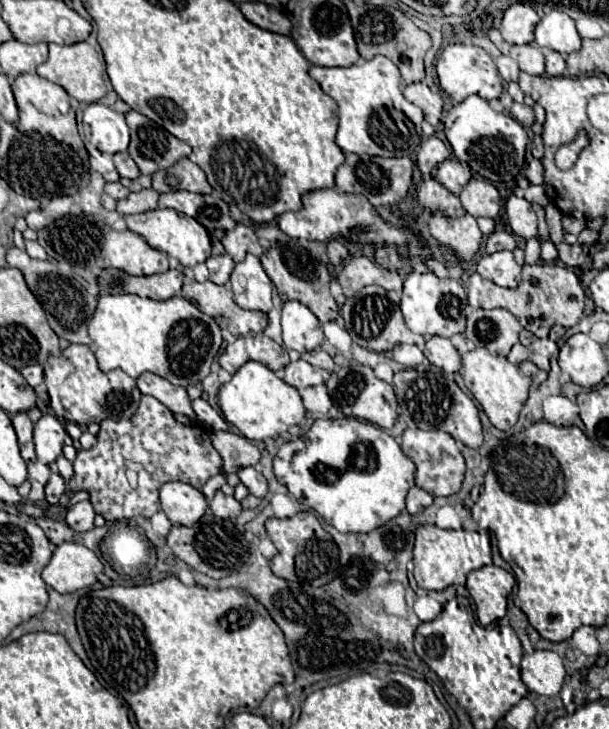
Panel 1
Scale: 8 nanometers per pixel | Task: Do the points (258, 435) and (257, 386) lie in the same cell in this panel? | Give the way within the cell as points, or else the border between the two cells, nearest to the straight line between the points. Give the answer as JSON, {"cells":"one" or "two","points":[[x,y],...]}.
{"cells":"one","points":[[266,426]]}

